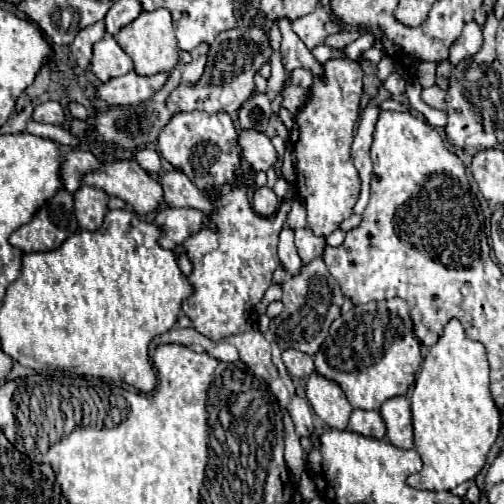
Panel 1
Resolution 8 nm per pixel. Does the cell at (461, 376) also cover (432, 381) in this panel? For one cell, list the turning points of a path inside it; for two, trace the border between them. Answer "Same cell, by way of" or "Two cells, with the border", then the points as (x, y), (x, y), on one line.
Same cell, by way of (461, 385)

